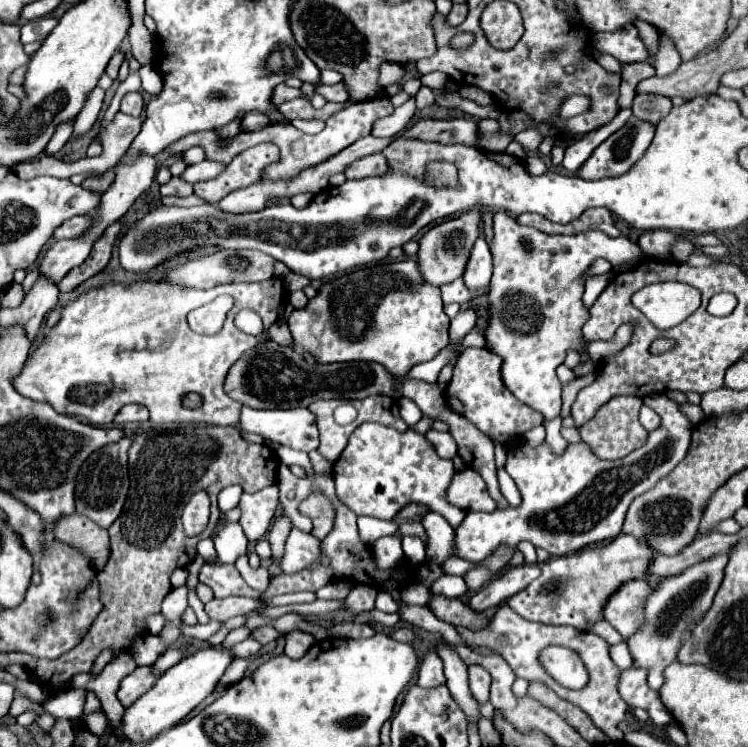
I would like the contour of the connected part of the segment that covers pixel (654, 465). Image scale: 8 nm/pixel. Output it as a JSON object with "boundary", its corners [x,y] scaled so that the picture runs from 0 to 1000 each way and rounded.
{"boundary":[[[870,527],[860,533],[860,538],[884,557],[884,570],[868,578],[860,600],[852,600],[836,613],[803,616],[782,592],[761,594],[750,610],[742,610],[734,594],[683,602],[678,608],[675,629],[678,635],[686,635],[686,643],[691,645],[699,667],[697,677],[662,685],[624,685],[622,696],[608,710],[608,744],[638,752],[654,744],[667,728],[675,726],[689,734],[697,723],[729,734],[737,744],[753,744],[828,718],[844,669],[889,640],[913,610],[918,610],[924,597],[926,568],[910,552],[905,538],[889,527]]]}

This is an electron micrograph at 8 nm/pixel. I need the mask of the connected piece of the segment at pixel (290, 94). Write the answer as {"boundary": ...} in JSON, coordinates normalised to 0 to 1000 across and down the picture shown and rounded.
{"boundary":[[[370,112],[370,115],[368,115],[368,123],[365,123],[365,129],[362,129],[362,137],[373,142],[373,139],[378,139],[378,137],[384,137],[384,134],[397,131],[397,129],[402,129],[402,120],[400,120],[400,118],[386,118],[384,112]]]}

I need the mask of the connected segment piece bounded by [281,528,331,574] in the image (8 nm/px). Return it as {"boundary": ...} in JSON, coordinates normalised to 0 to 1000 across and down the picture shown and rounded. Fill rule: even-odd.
{"boundary":[[[392,707],[381,731],[376,760],[381,768],[394,768],[405,760],[413,760],[416,755],[443,755],[443,750],[429,742],[429,723]]]}

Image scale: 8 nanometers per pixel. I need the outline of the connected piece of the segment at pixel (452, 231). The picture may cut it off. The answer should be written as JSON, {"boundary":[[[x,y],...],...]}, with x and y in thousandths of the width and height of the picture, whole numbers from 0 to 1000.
{"boundary":[[[632,278],[606,295],[598,295],[592,300],[579,303],[560,321],[560,361],[574,380],[590,383],[590,380],[606,378],[608,372],[614,372],[619,367],[619,359],[624,353],[632,324],[640,316],[640,300],[643,300],[643,284],[640,284],[640,278]]]}

